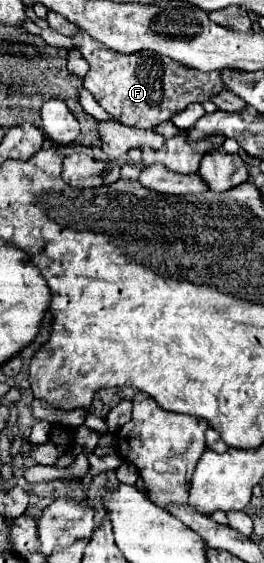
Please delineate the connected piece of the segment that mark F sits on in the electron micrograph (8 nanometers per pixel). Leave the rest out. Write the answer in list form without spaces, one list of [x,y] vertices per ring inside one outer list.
[[[79,31],[73,37],[77,49],[89,63],[89,73],[83,77],[83,87],[93,93],[97,103],[123,125],[153,129],[159,123],[171,119],[175,113],[181,113],[189,103],[201,103],[215,95],[223,85],[175,85],[175,63],[169,57],[159,57],[153,53],[135,53],[121,55],[109,51],[103,43],[97,43],[93,37]]]

